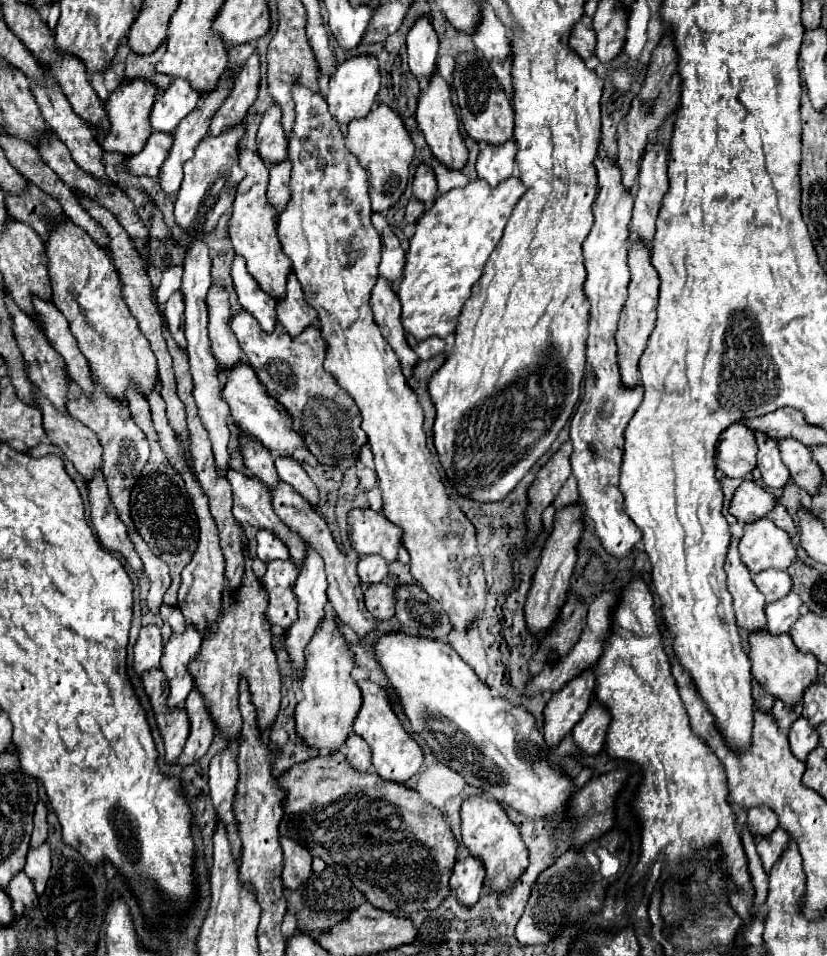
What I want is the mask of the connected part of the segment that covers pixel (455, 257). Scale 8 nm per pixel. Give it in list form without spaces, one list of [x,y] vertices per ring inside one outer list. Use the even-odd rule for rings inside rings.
[[[507,178],[497,188],[489,188],[485,180],[471,180],[465,188],[449,190],[447,194],[441,194],[433,208],[429,208],[415,226],[415,234],[411,238],[409,250],[407,250],[407,262],[405,262],[405,278],[399,284],[397,296],[401,300],[401,324],[407,334],[411,334],[415,340],[427,340],[431,336],[447,338],[455,330],[455,320],[461,312],[461,306],[469,298],[471,286],[479,280],[483,274],[483,266],[497,246],[503,228],[511,216],[513,206],[525,192],[525,186],[519,182],[519,178]]]

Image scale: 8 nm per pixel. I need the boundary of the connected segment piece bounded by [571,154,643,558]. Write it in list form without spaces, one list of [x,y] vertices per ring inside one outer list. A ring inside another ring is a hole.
[[[599,154],[599,158],[595,160],[595,168],[599,174],[599,194],[593,204],[595,224],[587,240],[583,242],[583,258],[587,270],[585,296],[591,304],[587,338],[589,374],[585,374],[584,377],[585,393],[580,400],[583,404],[579,405],[571,420],[571,470],[579,482],[579,494],[585,514],[593,520],[595,532],[601,538],[603,548],[617,558],[625,558],[629,550],[635,546],[635,542],[641,540],[639,528],[623,510],[623,494],[619,492],[619,468],[623,456],[623,430],[643,398],[643,388],[641,384],[635,384],[633,388],[621,386],[617,362],[619,348],[615,344],[617,320],[627,296],[631,276],[627,266],[627,254],[633,196],[621,186],[619,168],[603,154]]]

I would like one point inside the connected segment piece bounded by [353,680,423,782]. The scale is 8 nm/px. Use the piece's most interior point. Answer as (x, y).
(396, 757)

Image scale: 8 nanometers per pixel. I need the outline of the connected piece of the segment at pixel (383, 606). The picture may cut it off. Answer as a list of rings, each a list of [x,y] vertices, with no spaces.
[[[383,582],[367,586],[365,606],[377,620],[389,620],[393,616],[393,588]]]

